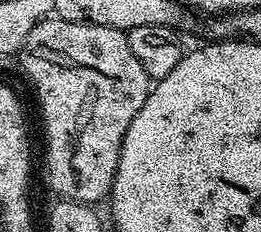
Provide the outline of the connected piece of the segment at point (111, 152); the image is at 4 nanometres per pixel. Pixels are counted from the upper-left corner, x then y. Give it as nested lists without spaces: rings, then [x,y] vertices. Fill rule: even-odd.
[[[46,19],[27,35],[19,54],[21,65],[37,92],[41,104],[41,121],[45,124],[45,165],[49,168],[49,185],[58,198],[82,201],[84,205],[104,202],[113,189],[111,179],[119,163],[123,135],[131,127],[131,119],[139,115],[139,107],[147,99],[151,82],[147,71],[139,67],[139,59],[131,51],[128,36],[120,29],[106,25],[86,25],[83,21]],[[77,177],[105,177],[105,181],[77,181]]]

